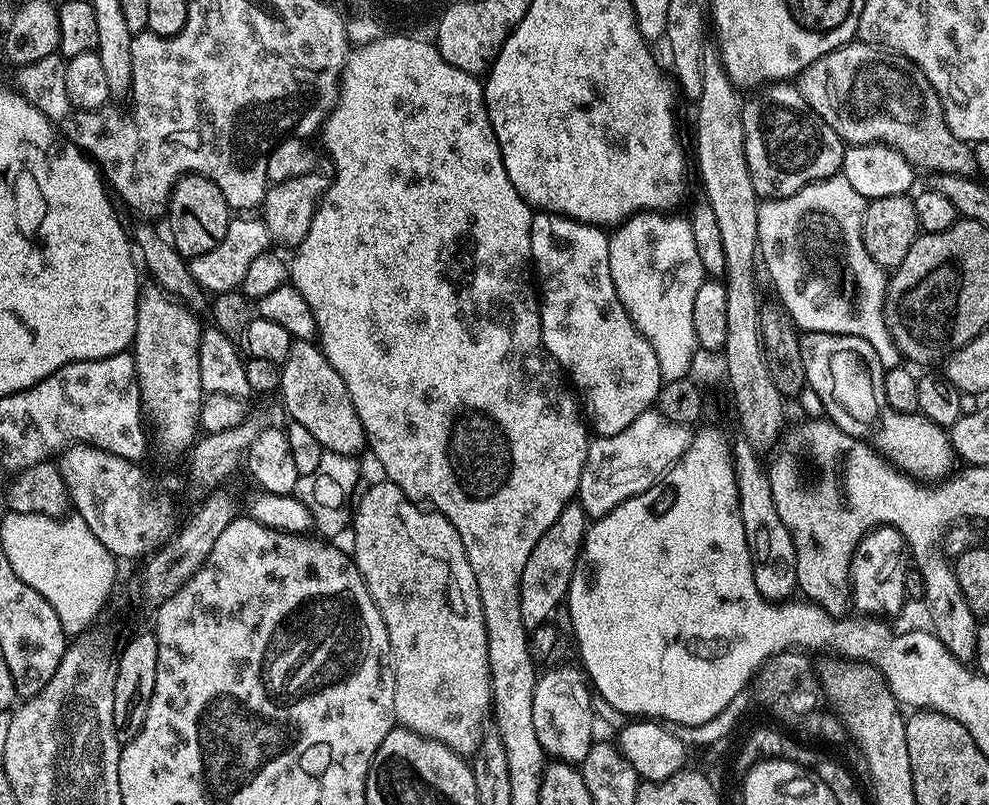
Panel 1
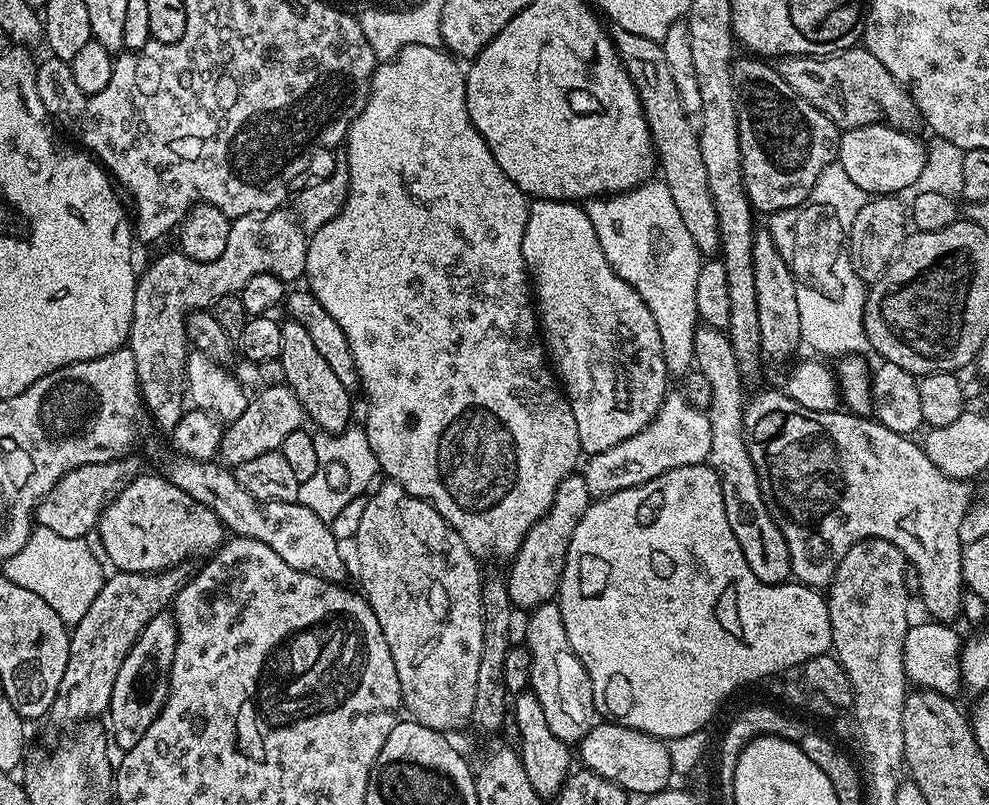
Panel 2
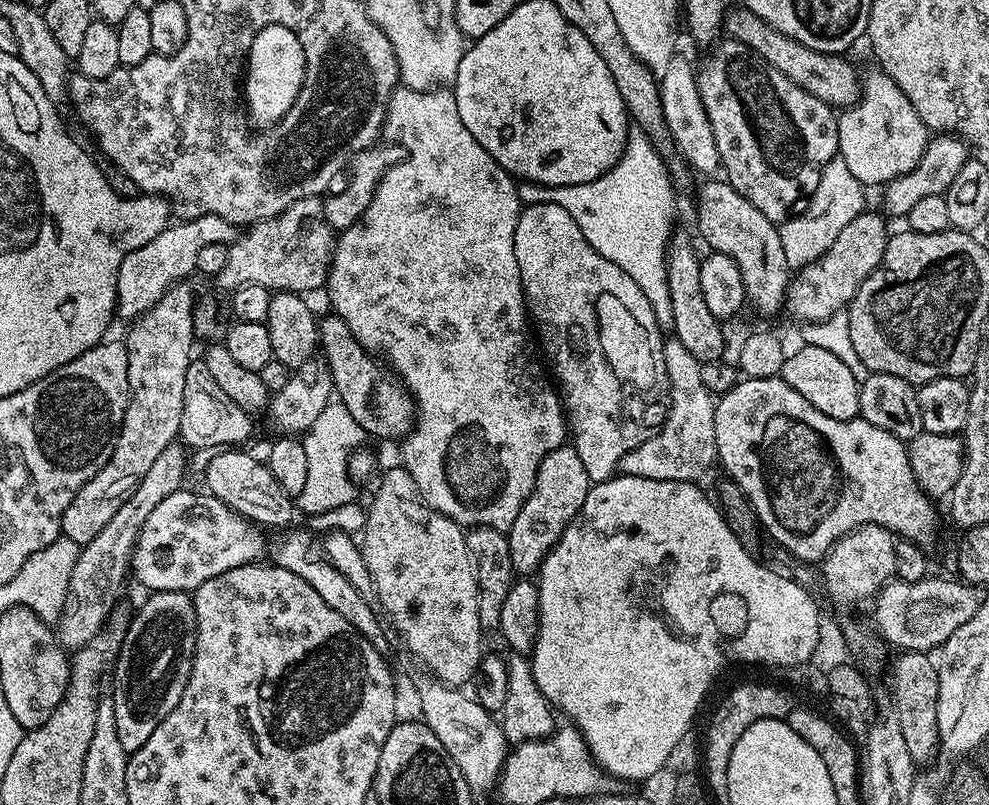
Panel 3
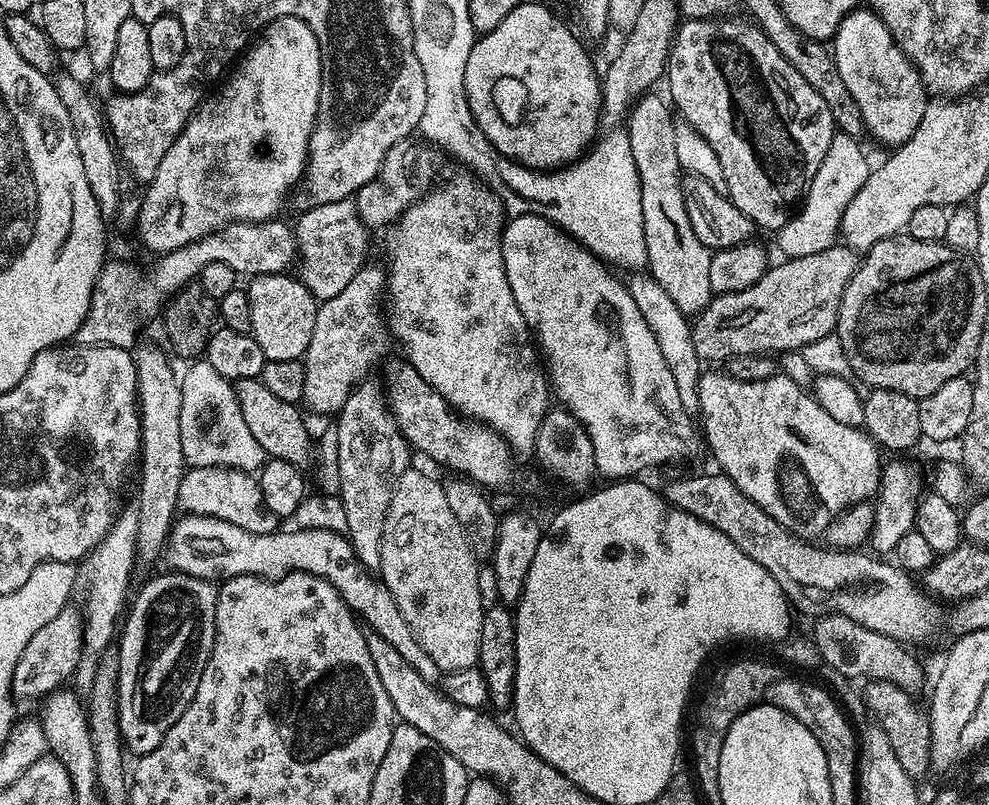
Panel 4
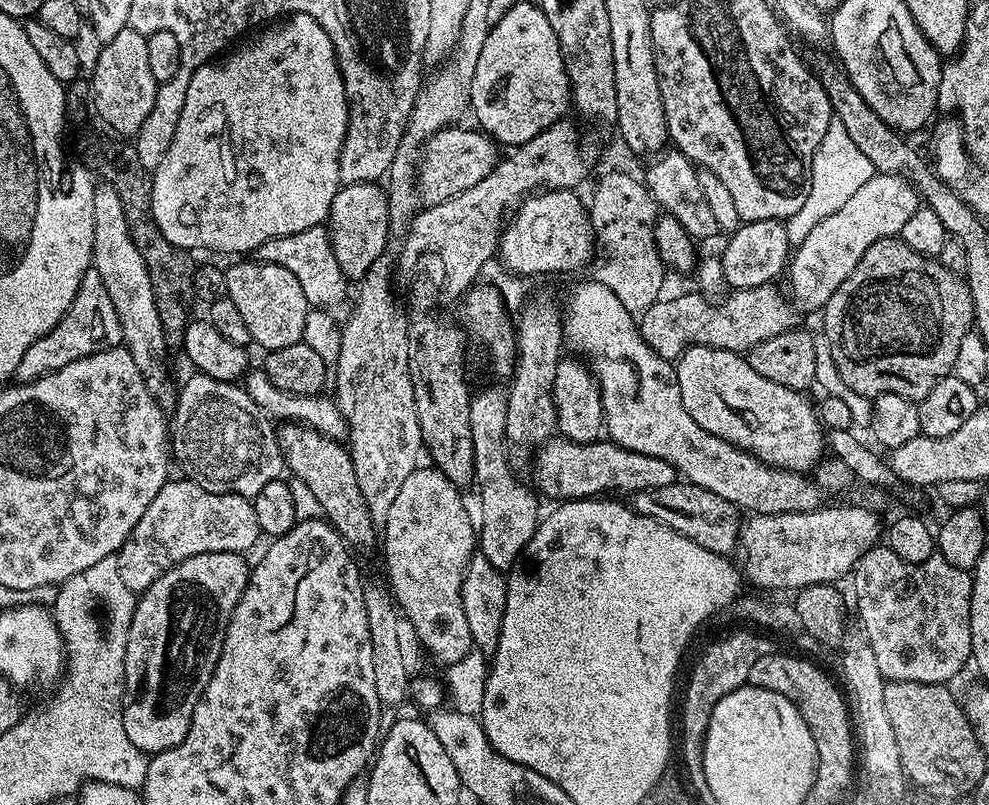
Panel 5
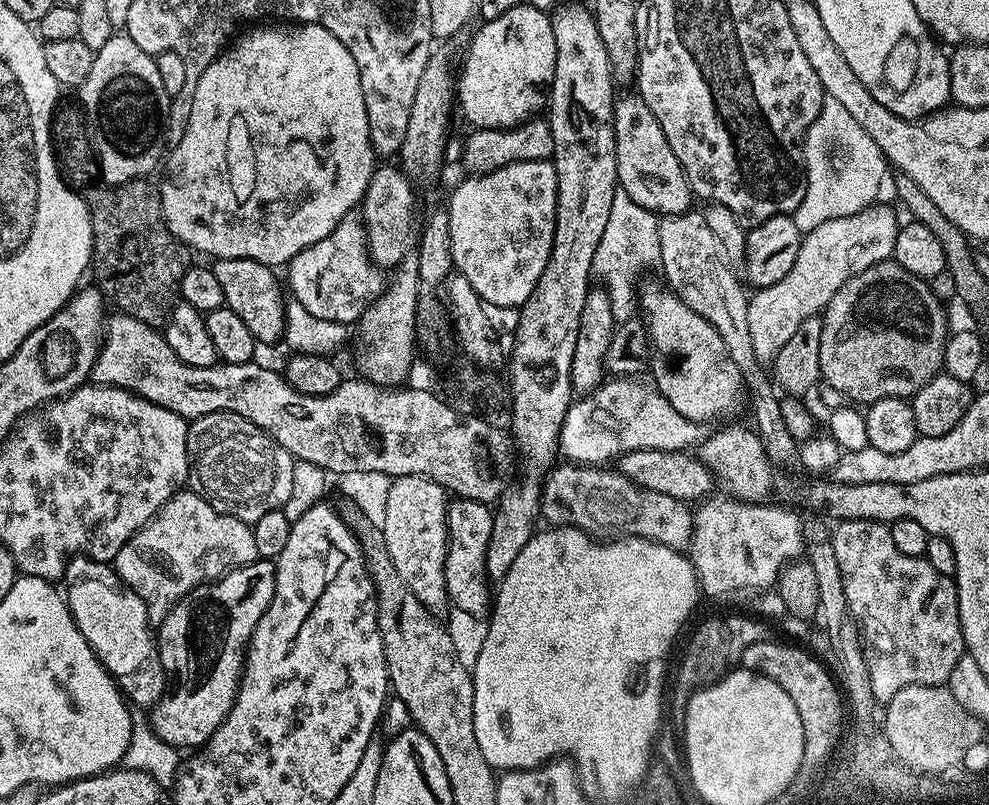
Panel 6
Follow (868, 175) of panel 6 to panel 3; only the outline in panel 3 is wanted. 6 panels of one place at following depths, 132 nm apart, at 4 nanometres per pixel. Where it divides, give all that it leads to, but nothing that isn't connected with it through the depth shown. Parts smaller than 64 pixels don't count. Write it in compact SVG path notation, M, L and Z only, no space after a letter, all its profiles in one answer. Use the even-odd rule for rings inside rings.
M840 155L826 162L822 178L818 182L818 190L814 190L803 205L804 212L797 211L779 225L782 250L786 250L786 262L790 266L803 266L820 259L826 250L830 250L834 238L842 234L842 229L865 211L864 192L865 185L861 184L858 178L854 178L854 174L850 174L850 166L846 166Z

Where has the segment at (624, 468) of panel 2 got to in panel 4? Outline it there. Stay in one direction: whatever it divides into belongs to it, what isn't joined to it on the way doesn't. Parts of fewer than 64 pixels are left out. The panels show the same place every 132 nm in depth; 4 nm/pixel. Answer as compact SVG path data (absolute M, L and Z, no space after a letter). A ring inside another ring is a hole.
M636 270L627 277L628 293L638 302L638 310L642 310L642 318L646 318L646 326L658 338L658 350L662 350L662 358L666 358L666 366L670 366L670 374L674 374L674 386L678 386L678 394L682 398L682 406L687 412L696 414L700 411L698 398L698 382L702 375L702 361L698 350L694 348L692 325L689 317L684 315L662 286L651 274Z

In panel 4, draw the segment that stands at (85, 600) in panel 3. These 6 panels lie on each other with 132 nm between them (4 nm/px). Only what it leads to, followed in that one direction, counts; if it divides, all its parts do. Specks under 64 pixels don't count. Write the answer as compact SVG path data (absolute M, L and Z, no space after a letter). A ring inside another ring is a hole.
M65 608L57 618L42 626L42 629L34 634L34 638L30 638L30 642L26 642L26 650L22 650L22 658L18 658L18 666L14 666L13 701L41 701L57 691L63 685L60 683L70 679L72 671L79 666L84 647L83 623L77 617L70 618L70 612Z

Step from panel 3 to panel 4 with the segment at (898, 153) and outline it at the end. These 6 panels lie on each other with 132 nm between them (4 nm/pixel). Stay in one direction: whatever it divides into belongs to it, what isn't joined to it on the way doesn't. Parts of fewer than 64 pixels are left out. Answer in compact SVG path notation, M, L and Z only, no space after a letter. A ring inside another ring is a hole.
M857 10L848 13L838 26L830 51L838 66L838 74L842 74L842 82L846 82L850 94L854 94L854 102L858 102L858 110L862 110L864 127L867 135L881 140L884 144L899 146L905 144L918 130L918 122L922 122L922 114L926 110L930 93L924 86L920 71L912 65L911 60L896 44L896 39L890 34L886 22L875 10Z

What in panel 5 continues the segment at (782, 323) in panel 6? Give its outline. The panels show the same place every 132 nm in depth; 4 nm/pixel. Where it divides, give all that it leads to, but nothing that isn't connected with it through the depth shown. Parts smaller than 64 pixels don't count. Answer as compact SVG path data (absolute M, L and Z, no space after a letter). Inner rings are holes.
M874 174L835 214L822 218L822 222L806 234L806 242L795 245L786 269L791 303L800 310L823 309L834 290L838 290L854 266L858 266L862 254L882 238L899 237L902 226L906 226L910 214L921 204L916 189L901 176Z

